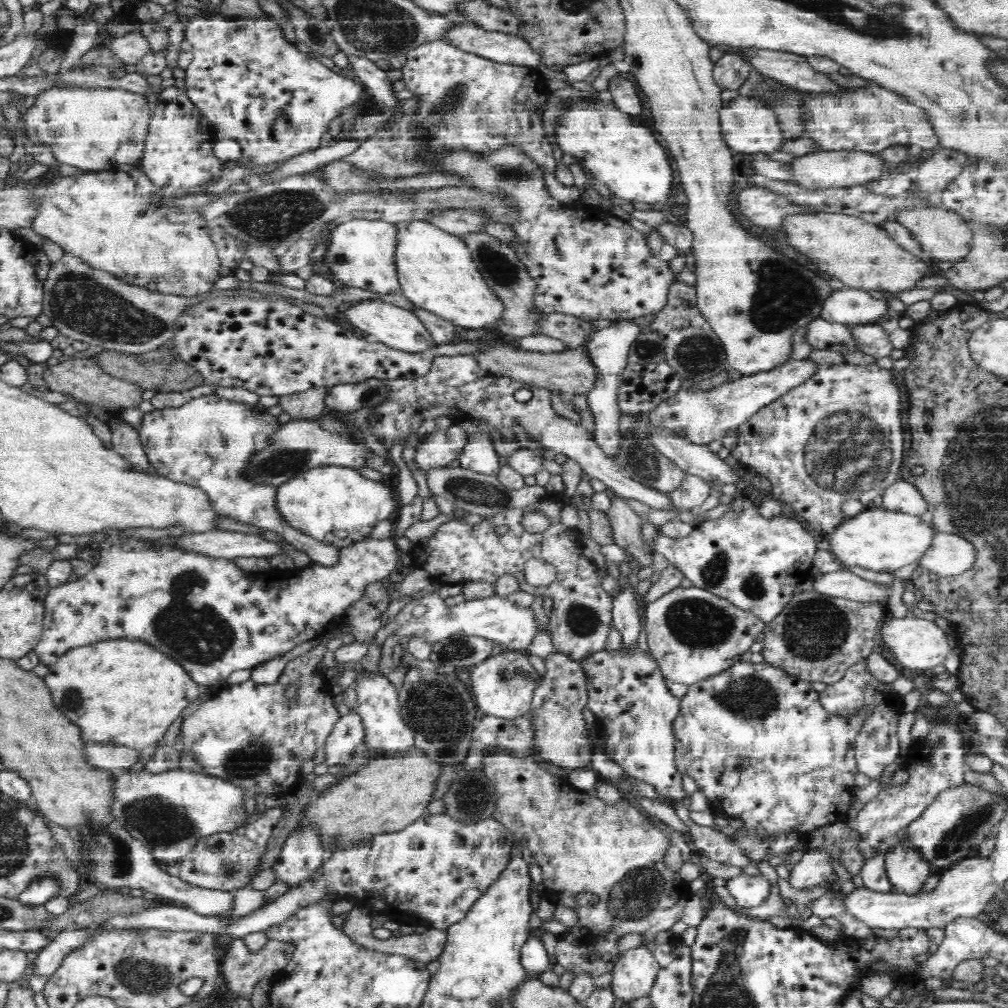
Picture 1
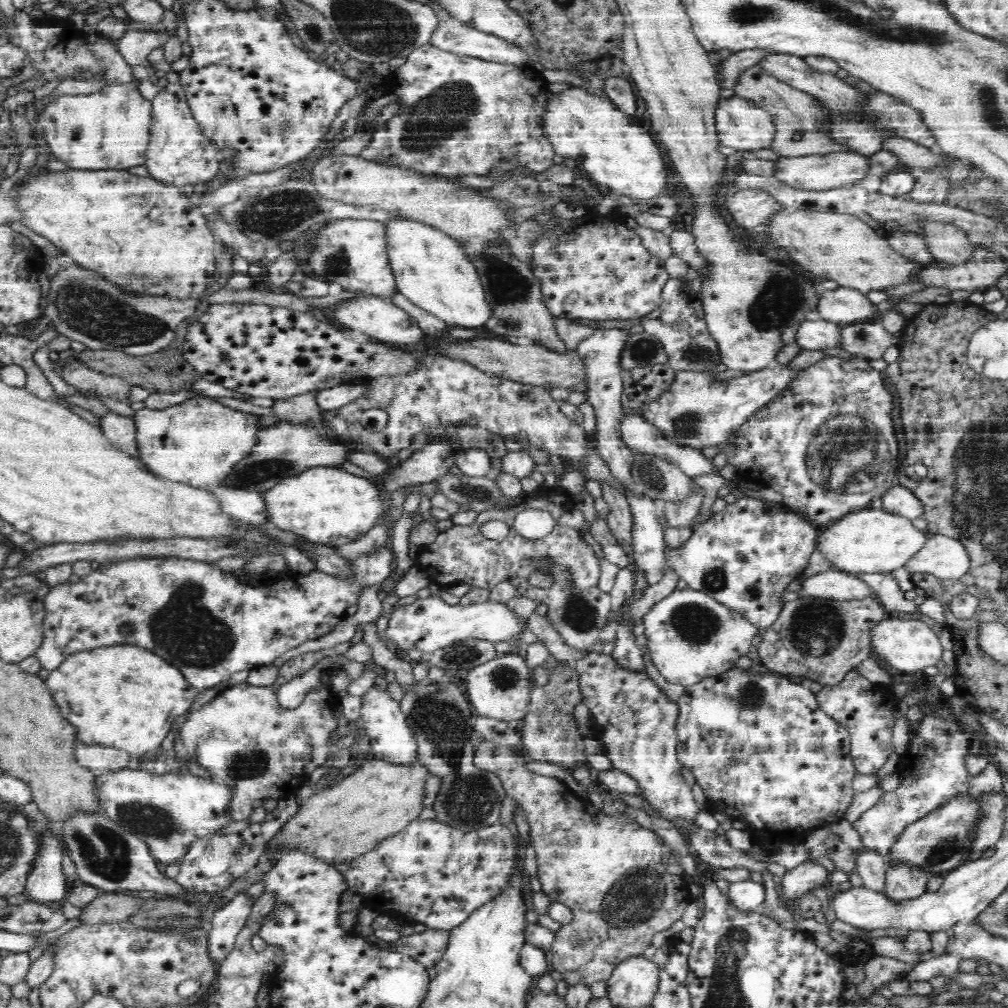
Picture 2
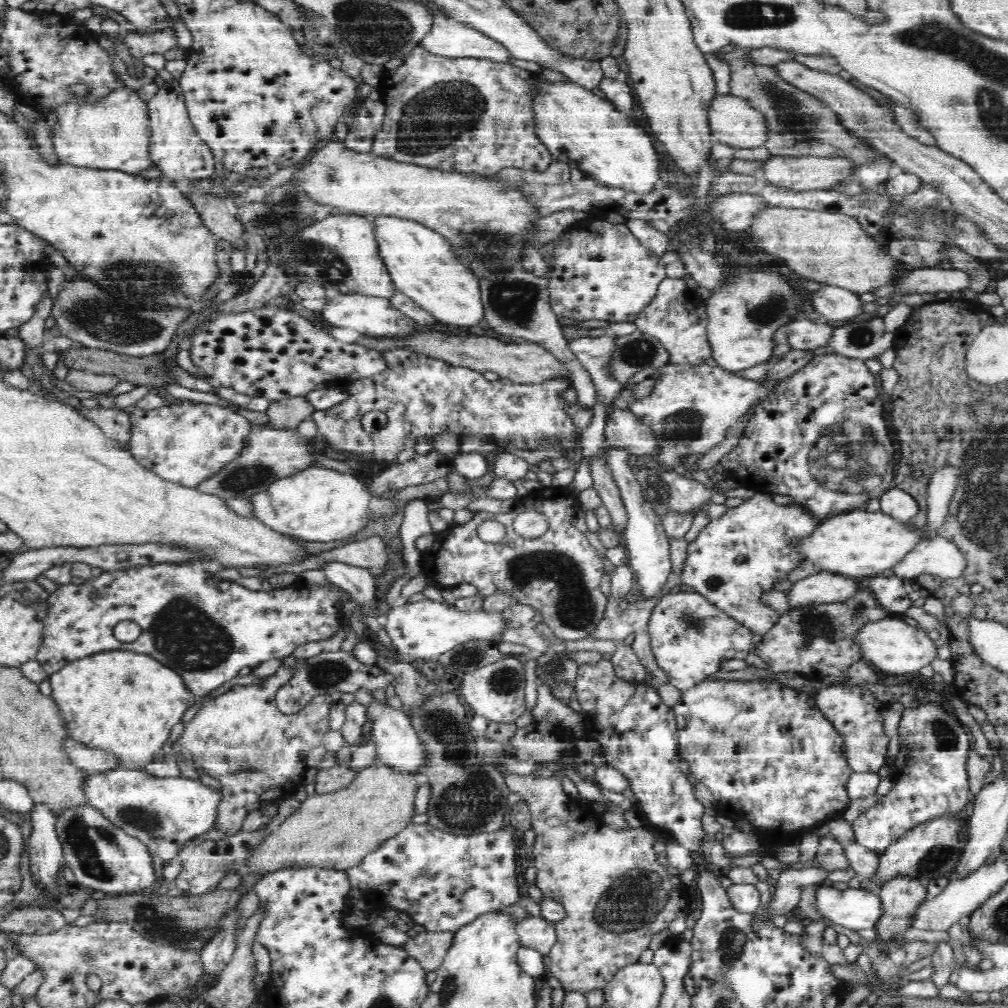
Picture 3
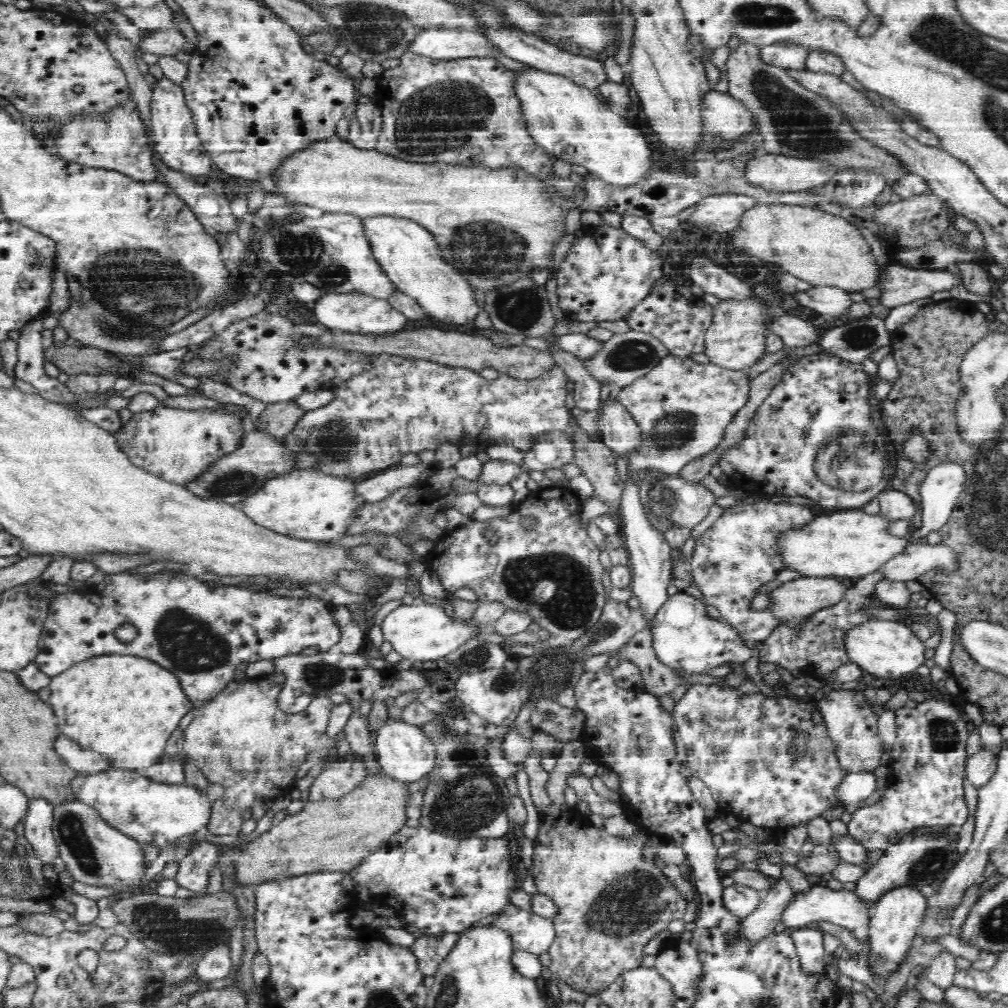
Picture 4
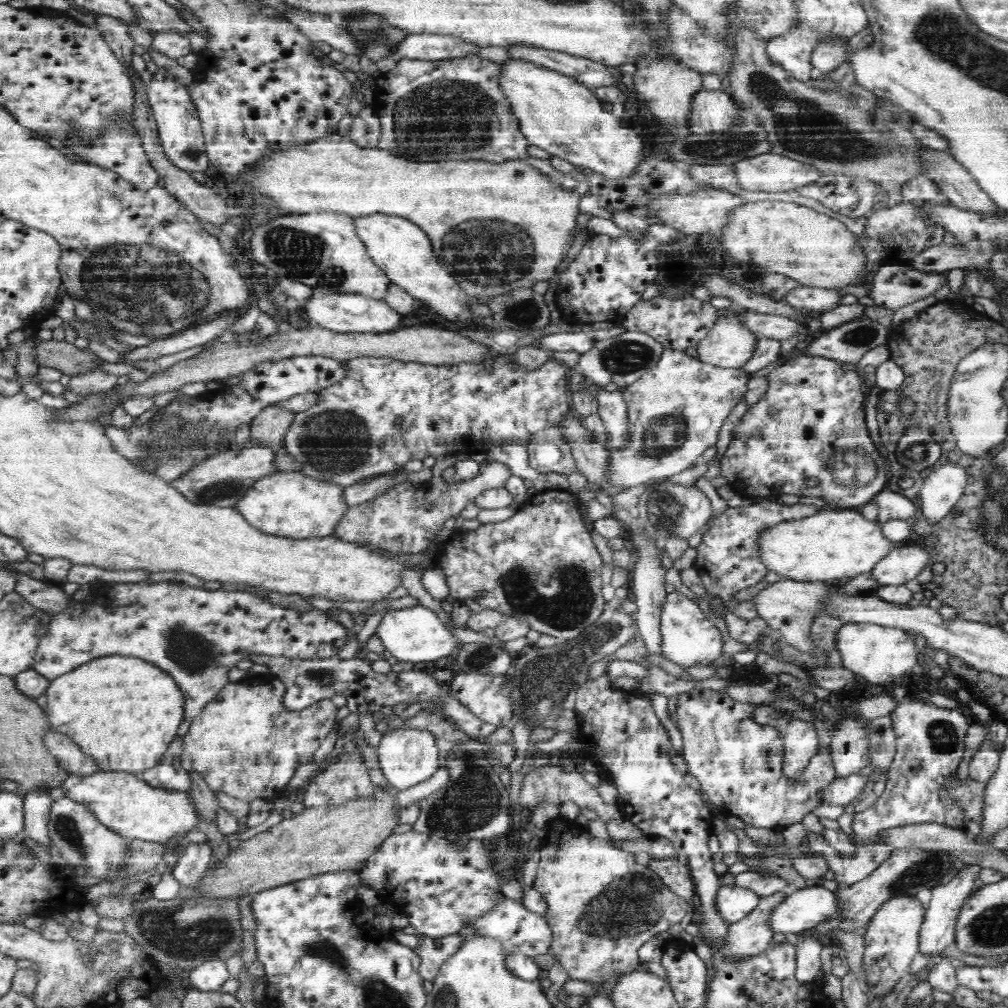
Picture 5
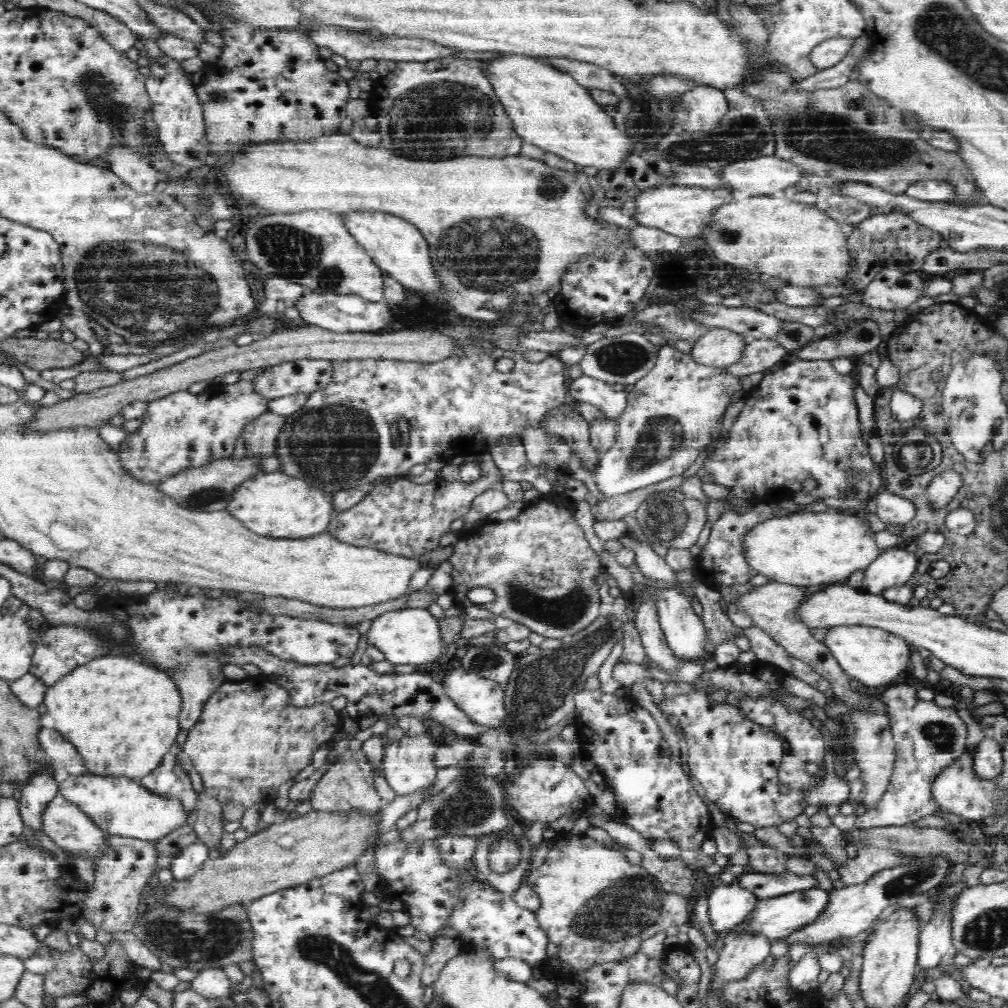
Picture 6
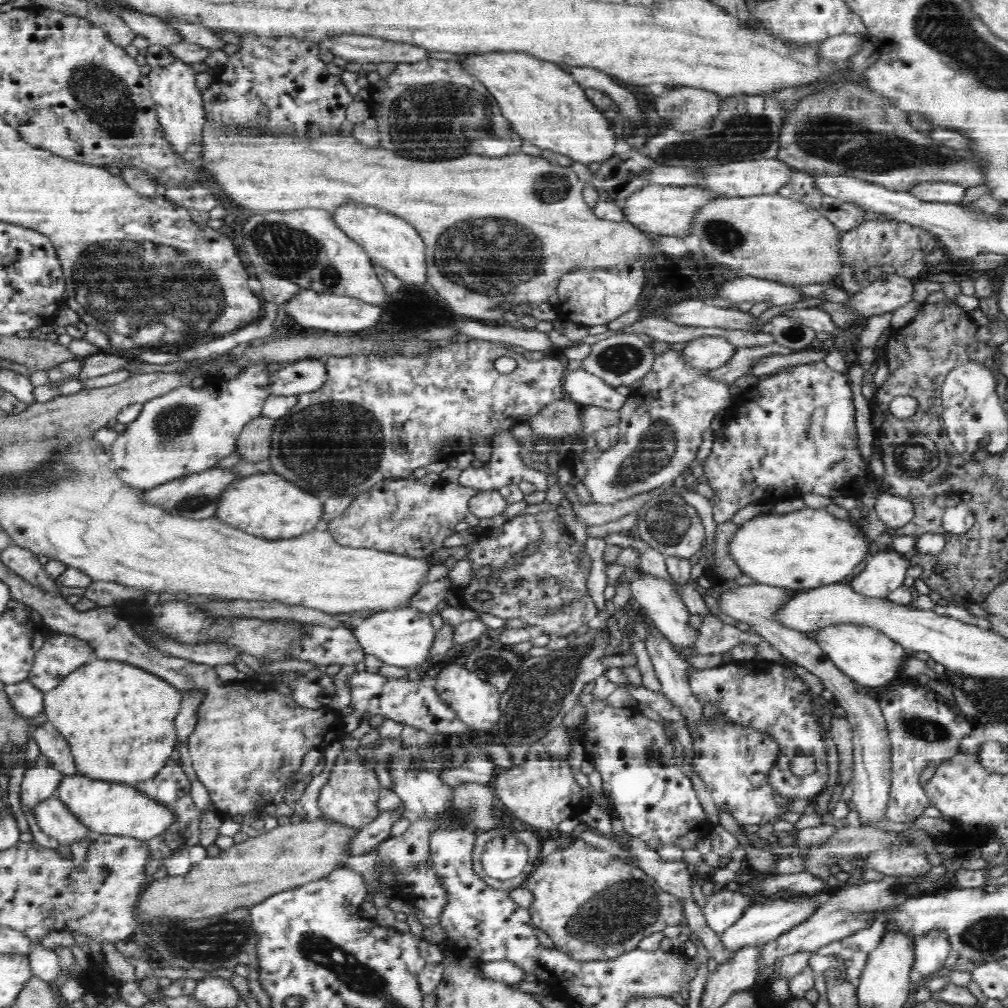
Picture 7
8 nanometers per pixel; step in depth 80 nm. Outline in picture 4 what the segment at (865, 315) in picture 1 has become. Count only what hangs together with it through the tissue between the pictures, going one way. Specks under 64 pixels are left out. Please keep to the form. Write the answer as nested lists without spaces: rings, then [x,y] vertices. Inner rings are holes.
[[[830,285],[814,286],[807,292],[796,293],[795,299],[827,320],[850,314],[854,304],[850,292]]]

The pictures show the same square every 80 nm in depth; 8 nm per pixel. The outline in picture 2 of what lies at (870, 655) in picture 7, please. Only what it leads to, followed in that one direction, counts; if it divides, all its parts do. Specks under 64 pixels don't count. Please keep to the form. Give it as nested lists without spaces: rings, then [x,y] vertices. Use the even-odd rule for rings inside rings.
[[[892,615],[889,619],[882,619],[872,630],[874,655],[883,657],[884,661],[902,674],[912,674],[917,671],[927,671],[942,661],[944,646],[940,642],[939,632],[934,631],[920,619],[900,619]]]

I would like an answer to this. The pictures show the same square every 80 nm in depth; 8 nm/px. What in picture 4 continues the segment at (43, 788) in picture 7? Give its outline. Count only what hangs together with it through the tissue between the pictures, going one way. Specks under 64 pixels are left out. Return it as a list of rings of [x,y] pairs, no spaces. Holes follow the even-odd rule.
[[[31,799],[23,822],[25,837],[44,868],[53,866],[54,860],[61,856],[53,835],[54,809],[48,801]]]

